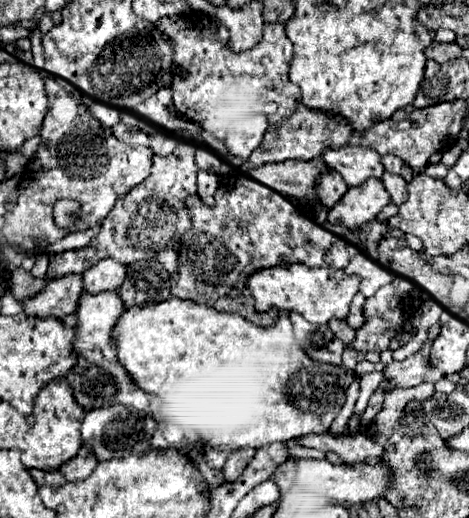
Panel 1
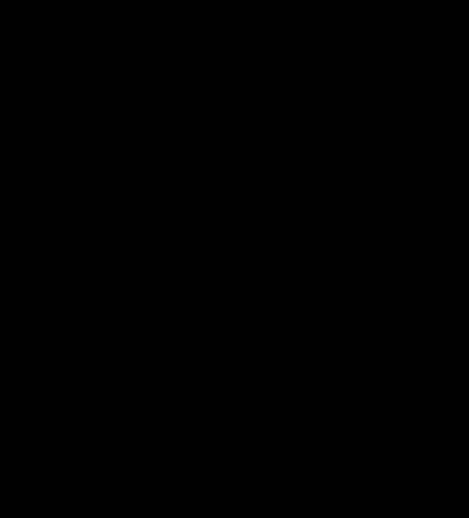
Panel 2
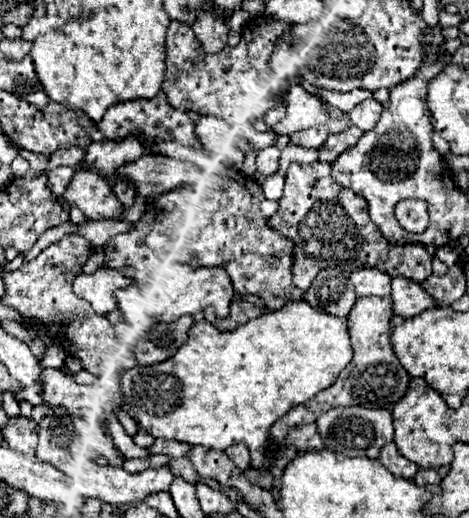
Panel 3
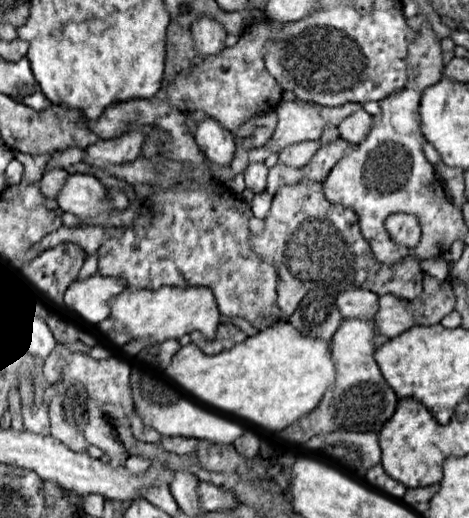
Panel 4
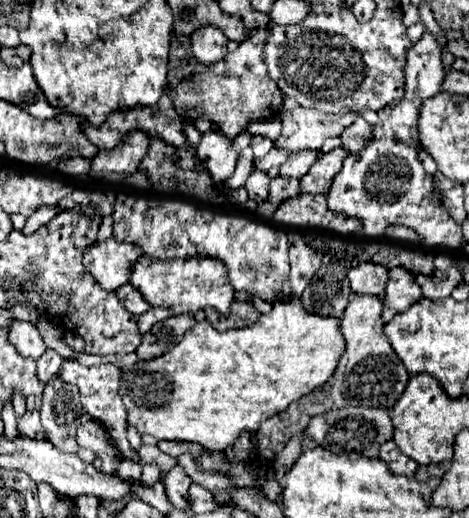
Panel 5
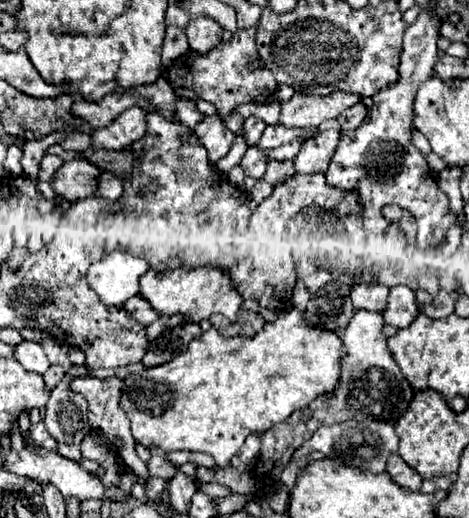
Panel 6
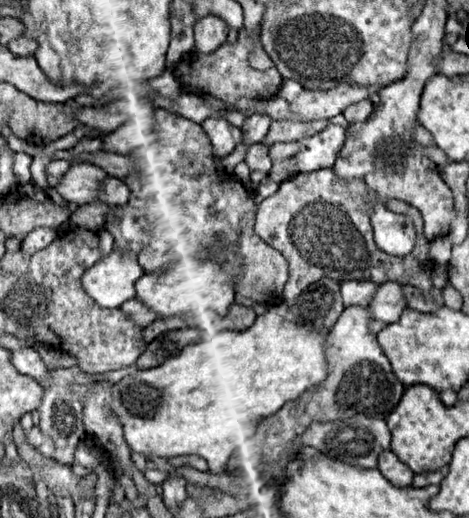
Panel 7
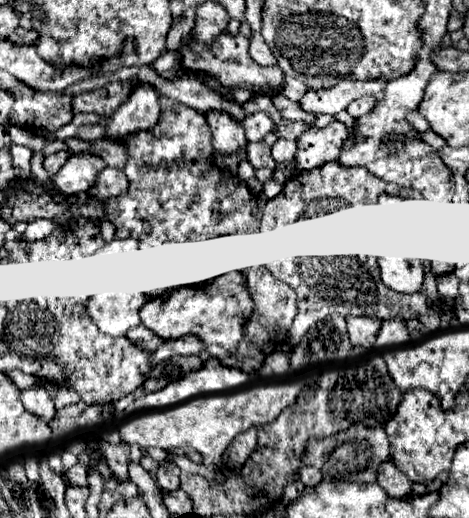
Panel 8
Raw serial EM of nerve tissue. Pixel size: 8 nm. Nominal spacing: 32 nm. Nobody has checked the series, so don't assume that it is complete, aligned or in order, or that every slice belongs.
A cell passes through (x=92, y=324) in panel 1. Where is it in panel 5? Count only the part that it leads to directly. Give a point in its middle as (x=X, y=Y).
(x=369, y=373)

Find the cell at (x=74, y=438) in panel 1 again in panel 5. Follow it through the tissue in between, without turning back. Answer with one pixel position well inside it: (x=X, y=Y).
(x=425, y=422)

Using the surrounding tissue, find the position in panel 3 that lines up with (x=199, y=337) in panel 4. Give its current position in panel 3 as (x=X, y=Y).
(x=214, y=314)

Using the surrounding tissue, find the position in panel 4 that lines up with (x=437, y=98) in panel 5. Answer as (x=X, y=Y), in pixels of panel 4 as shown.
(x=438, y=86)

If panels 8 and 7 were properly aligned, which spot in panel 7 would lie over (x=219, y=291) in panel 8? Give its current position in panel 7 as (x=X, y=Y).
(x=212, y=256)

